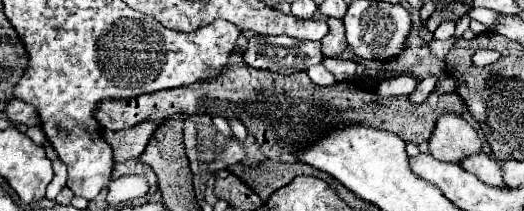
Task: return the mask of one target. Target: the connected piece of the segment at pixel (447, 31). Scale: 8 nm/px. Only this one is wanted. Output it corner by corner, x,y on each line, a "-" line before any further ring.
446,20
446,22
442,22
442,24
436,28
434,38
436,38
436,40
450,40
450,38
454,36
454,28
456,28
456,24
450,22
450,20

